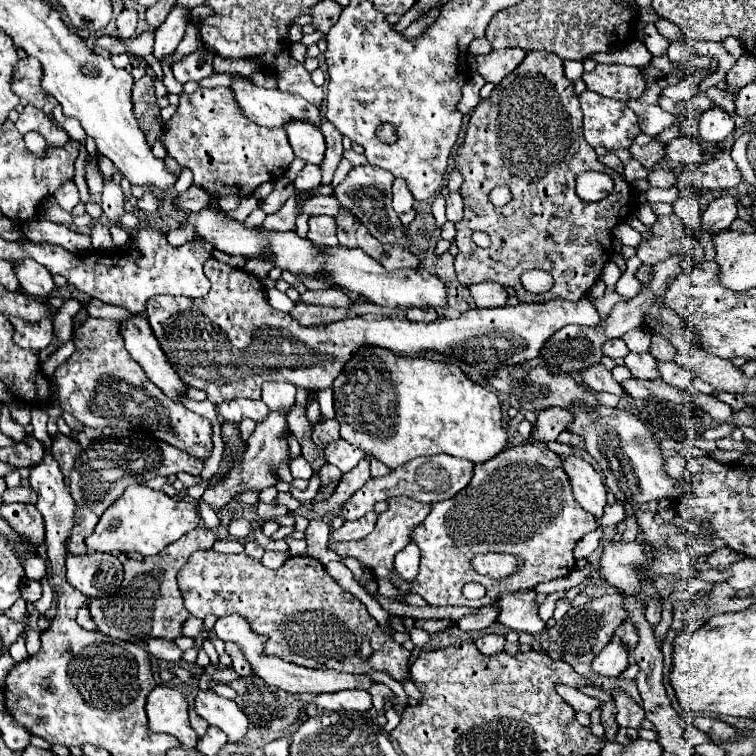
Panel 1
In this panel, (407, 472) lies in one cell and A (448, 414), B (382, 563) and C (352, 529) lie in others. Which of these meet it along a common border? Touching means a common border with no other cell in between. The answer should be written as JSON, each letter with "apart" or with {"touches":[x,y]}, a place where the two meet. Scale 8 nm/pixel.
{"A":{"touches":[432,455]},"B":{"touches":[410,498]},"C":{"touches":[358,517]}}

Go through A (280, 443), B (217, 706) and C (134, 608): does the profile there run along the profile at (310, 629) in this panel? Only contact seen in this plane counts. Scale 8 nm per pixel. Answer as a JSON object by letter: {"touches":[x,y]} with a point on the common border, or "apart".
{"A":"apart","B":"apart","C":{"touches":[177,582]}}

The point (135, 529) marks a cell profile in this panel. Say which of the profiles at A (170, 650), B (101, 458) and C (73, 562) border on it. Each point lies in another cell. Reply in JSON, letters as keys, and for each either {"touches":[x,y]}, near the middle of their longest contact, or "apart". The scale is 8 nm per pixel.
{"A":"apart","B":{"touches":[105,511]},"C":{"touches":[103,551]}}

